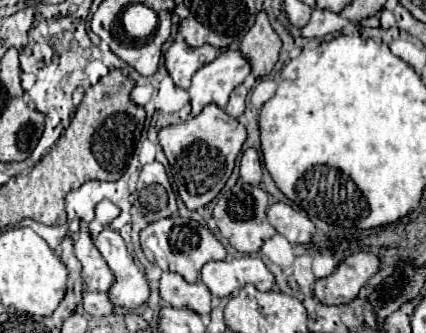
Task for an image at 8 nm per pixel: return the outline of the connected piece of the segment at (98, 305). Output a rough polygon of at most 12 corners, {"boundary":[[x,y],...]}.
{"boundary":[[83,292],[83,308],[93,316],[111,316],[107,294]]}

